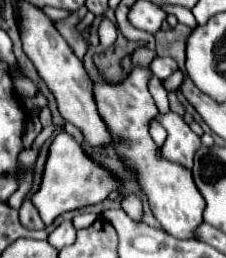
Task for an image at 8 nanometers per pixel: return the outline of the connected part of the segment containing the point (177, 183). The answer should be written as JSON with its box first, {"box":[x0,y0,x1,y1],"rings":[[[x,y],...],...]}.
{"box":[83,19,205,239],"rings":[[[104,19],[99,26],[99,46],[89,45],[88,51],[83,59],[83,65],[89,73],[89,77],[93,79],[93,87],[95,87],[95,101],[99,107],[99,115],[103,117],[103,121],[113,129],[115,135],[119,135],[121,139],[125,139],[123,143],[117,143],[117,151],[121,153],[121,157],[137,169],[137,179],[143,185],[147,197],[149,197],[149,205],[151,211],[155,215],[155,219],[161,223],[161,227],[177,237],[177,239],[197,239],[195,229],[203,223],[203,209],[205,209],[205,199],[201,197],[199,189],[193,185],[193,177],[191,171],[171,163],[167,159],[163,159],[157,151],[157,145],[153,143],[151,135],[149,135],[149,121],[153,117],[157,117],[157,107],[155,101],[149,93],[149,79],[151,79],[151,71],[143,69],[143,67],[133,67],[133,71],[121,79],[119,83],[105,83],[95,65],[93,65],[93,57],[91,54],[101,52],[111,46],[117,38],[117,27],[108,19]]]}

